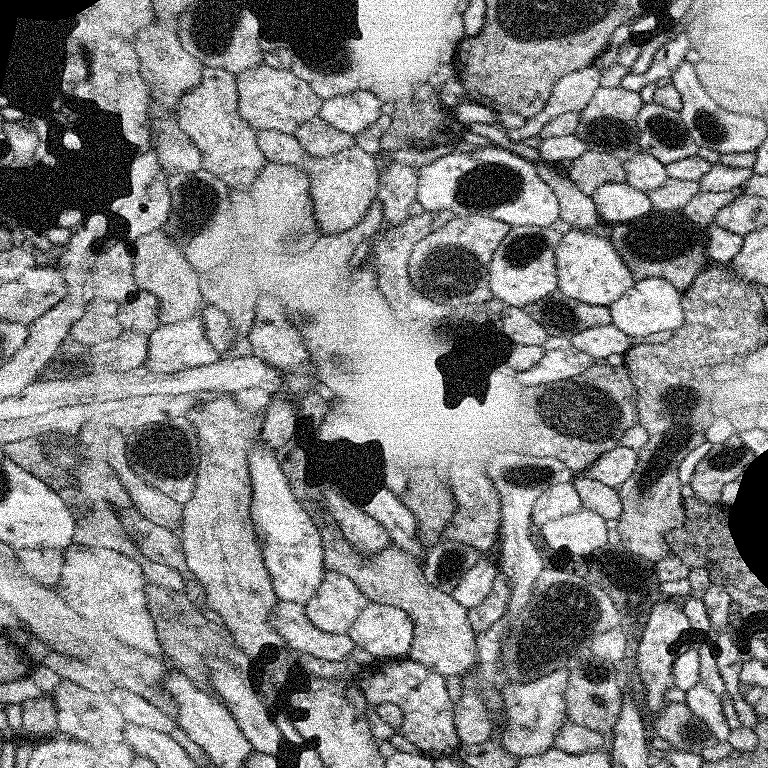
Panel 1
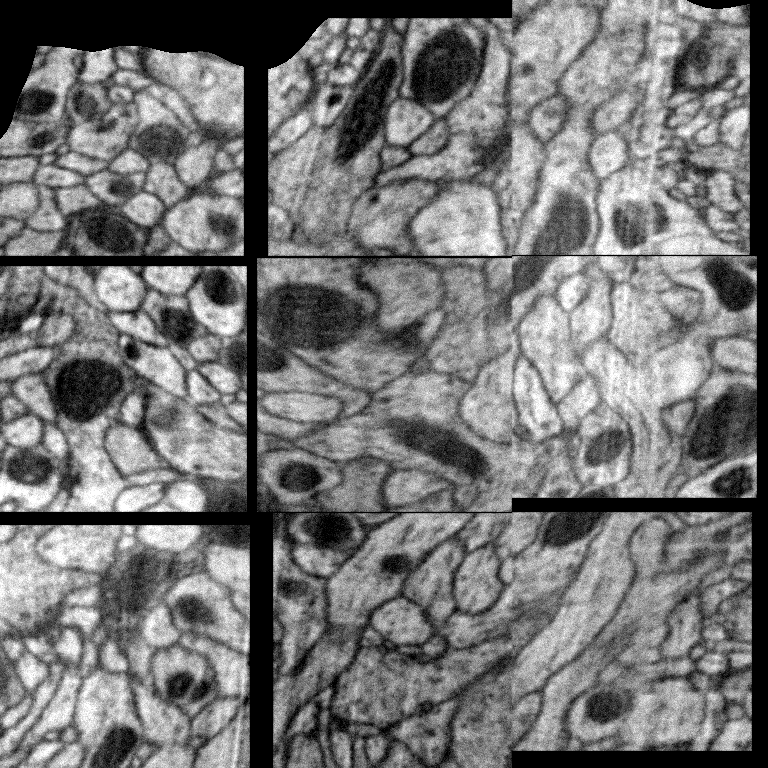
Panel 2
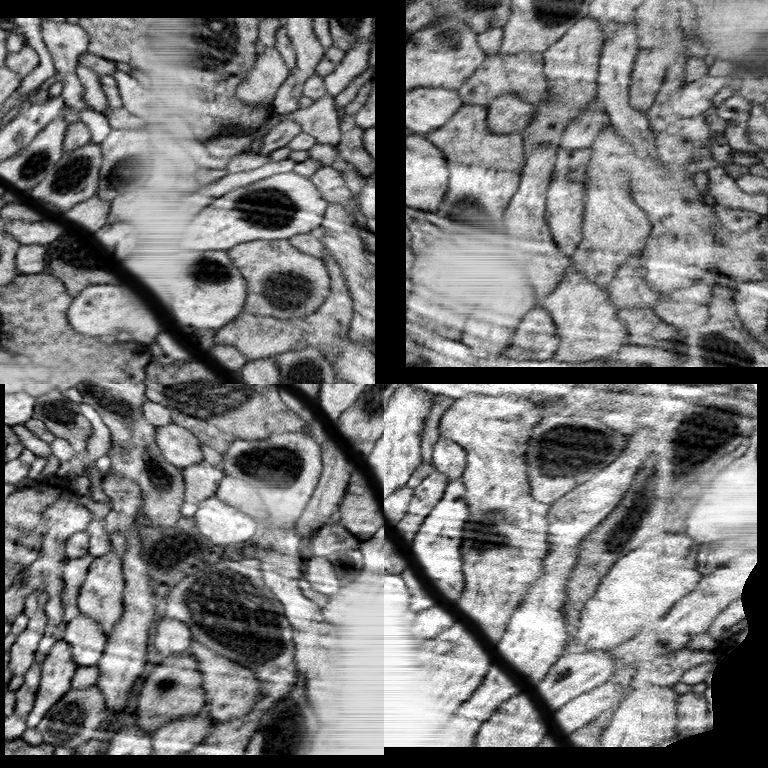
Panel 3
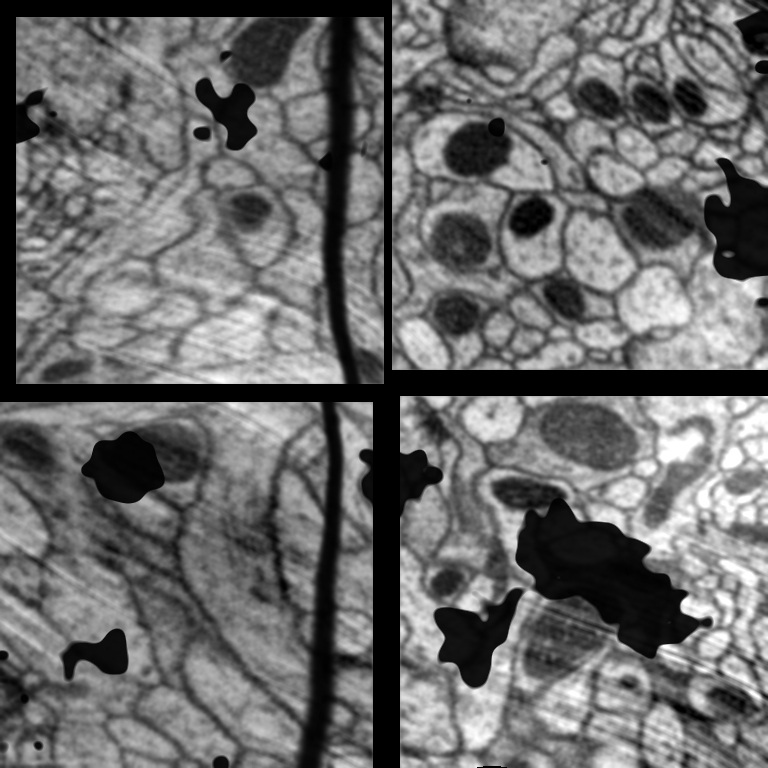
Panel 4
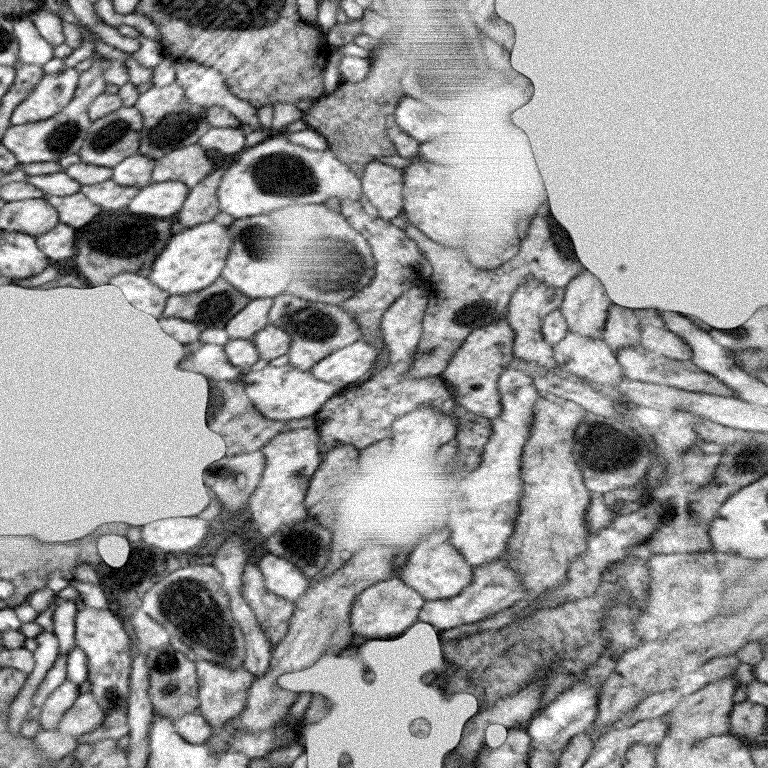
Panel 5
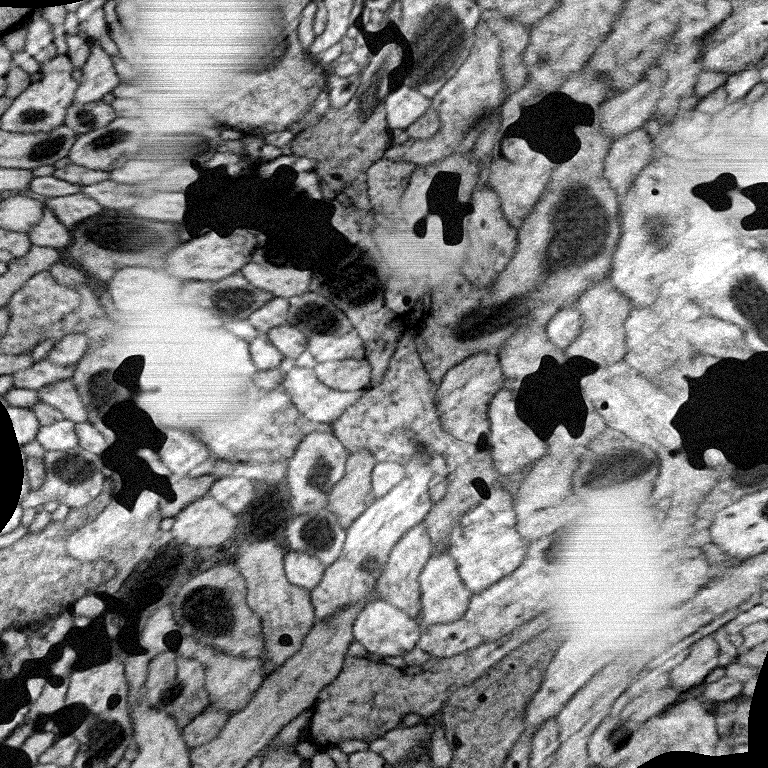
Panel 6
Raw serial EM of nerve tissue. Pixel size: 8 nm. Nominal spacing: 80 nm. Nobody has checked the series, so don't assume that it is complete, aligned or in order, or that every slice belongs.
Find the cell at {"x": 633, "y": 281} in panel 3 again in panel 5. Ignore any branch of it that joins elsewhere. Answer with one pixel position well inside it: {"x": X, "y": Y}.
{"x": 623, "y": 328}

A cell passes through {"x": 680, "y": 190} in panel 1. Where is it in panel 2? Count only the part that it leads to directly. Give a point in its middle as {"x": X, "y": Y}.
{"x": 109, "y": 187}

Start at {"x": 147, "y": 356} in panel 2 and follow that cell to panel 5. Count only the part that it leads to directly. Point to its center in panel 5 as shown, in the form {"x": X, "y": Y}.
{"x": 195, "y": 359}

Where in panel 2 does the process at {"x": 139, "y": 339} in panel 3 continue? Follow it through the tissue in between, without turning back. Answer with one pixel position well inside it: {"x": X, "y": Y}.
{"x": 118, "y": 288}

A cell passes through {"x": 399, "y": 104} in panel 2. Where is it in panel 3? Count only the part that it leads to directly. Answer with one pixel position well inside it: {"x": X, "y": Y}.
{"x": 422, "y": 110}

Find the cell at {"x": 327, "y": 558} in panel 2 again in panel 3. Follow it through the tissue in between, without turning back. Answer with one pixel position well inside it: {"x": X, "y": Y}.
{"x": 319, "y": 571}

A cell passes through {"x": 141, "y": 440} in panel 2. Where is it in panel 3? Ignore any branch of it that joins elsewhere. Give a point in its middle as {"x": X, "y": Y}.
{"x": 179, "y": 448}

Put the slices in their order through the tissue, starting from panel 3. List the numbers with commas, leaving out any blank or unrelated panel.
3, 4, 1, 5, 6, 2

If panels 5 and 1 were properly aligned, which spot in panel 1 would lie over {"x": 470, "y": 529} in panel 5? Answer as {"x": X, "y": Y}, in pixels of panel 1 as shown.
{"x": 298, "y": 562}

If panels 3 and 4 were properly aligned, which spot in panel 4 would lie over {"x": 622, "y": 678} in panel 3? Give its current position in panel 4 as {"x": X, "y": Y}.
{"x": 113, "y": 717}

